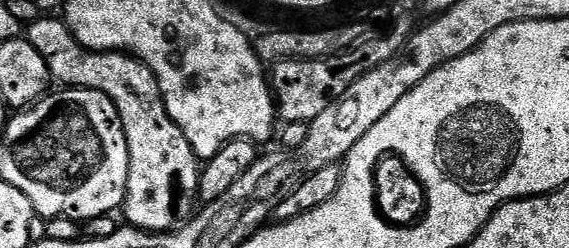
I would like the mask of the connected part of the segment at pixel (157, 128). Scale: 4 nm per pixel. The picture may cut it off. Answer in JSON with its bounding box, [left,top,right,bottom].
[25,17,201,232]

